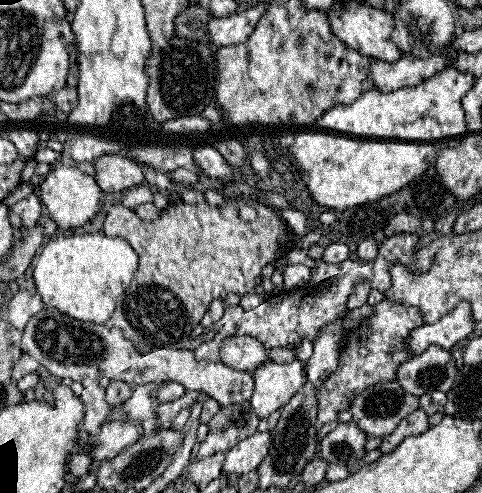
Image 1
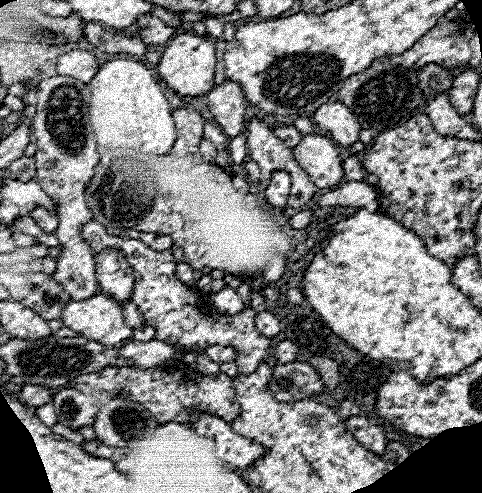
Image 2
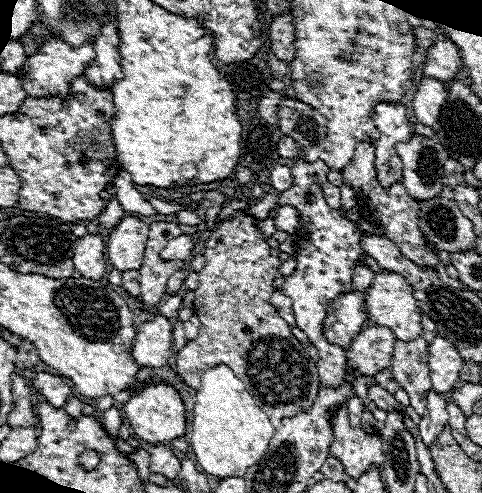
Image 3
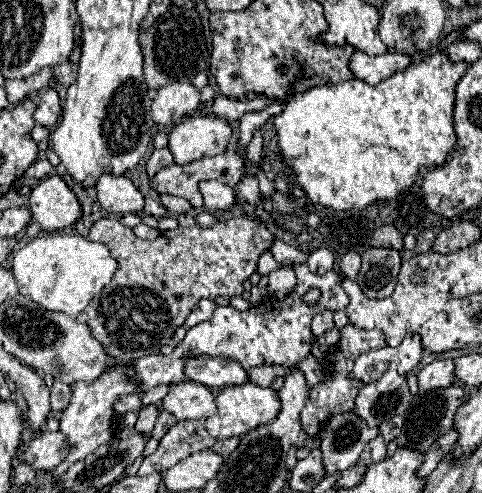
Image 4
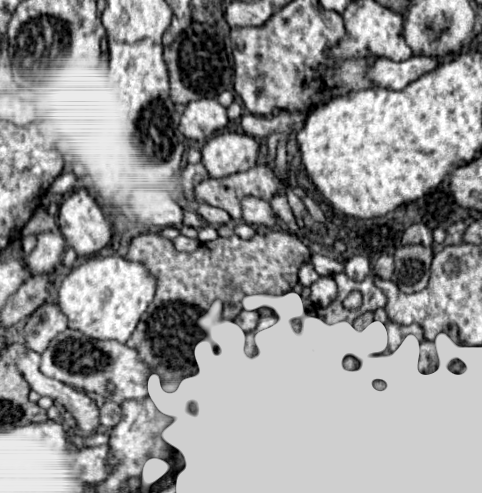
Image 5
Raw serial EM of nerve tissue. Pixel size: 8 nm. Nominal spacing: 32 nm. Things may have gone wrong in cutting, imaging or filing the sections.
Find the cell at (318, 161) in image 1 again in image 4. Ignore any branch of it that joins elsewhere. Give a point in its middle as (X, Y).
(345, 145)

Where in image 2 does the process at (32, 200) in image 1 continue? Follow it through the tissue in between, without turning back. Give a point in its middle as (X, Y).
(157, 32)

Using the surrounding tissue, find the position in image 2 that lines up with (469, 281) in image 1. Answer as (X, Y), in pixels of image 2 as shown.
(291, 443)

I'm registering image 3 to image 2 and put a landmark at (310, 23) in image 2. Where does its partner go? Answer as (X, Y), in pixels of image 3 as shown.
(44, 343)

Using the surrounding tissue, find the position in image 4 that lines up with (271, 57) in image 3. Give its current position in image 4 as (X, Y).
(437, 230)

